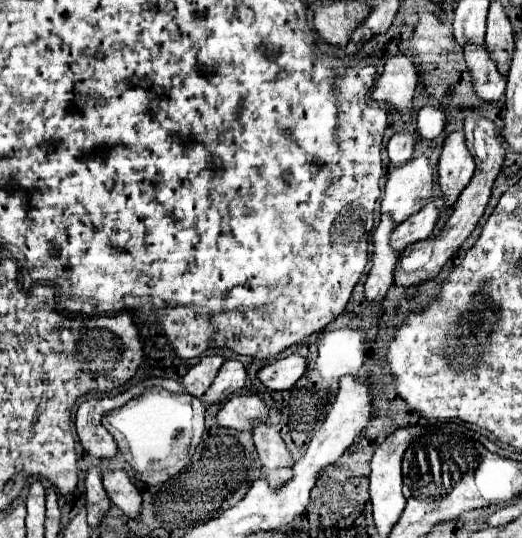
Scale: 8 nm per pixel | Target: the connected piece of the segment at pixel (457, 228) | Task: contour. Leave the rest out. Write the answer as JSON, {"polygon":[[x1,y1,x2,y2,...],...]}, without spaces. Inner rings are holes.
{"polygon":[[472,107,464,109,464,131,466,131,466,145,468,145,468,149,470,149,470,153,474,155,474,161,476,161,474,177,470,179,470,183,464,187,458,201,454,203,454,213,448,219,446,227,436,237,416,241,416,243,412,243,410,247,406,247,402,251,400,261,396,265,396,285,410,287,410,285,418,285,426,279,436,277,440,273,442,265,460,249,464,239,474,231,476,223,484,215,484,209,490,201,490,189,492,189,494,179,498,177,500,167,504,163,506,149,502,145,502,139,500,139,500,133,498,133,496,125,490,119,486,119,480,113,480,109,472,109]]}

